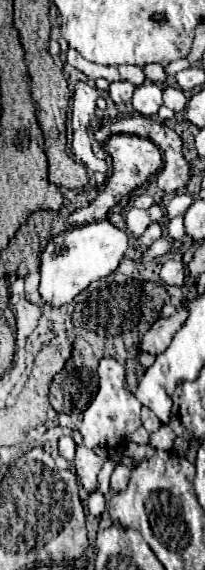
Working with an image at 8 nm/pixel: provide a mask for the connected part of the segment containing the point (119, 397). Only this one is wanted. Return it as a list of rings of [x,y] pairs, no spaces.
[[[104,357],[98,367],[98,377],[100,377],[100,389],[98,389],[98,395],[94,397],[94,401],[90,403],[90,407],[84,411],[80,433],[84,437],[86,447],[90,447],[90,449],[102,447],[102,449],[110,451],[110,449],[126,443],[130,439],[130,435],[142,425],[140,423],[142,405],[126,389],[126,369],[116,359]]]

